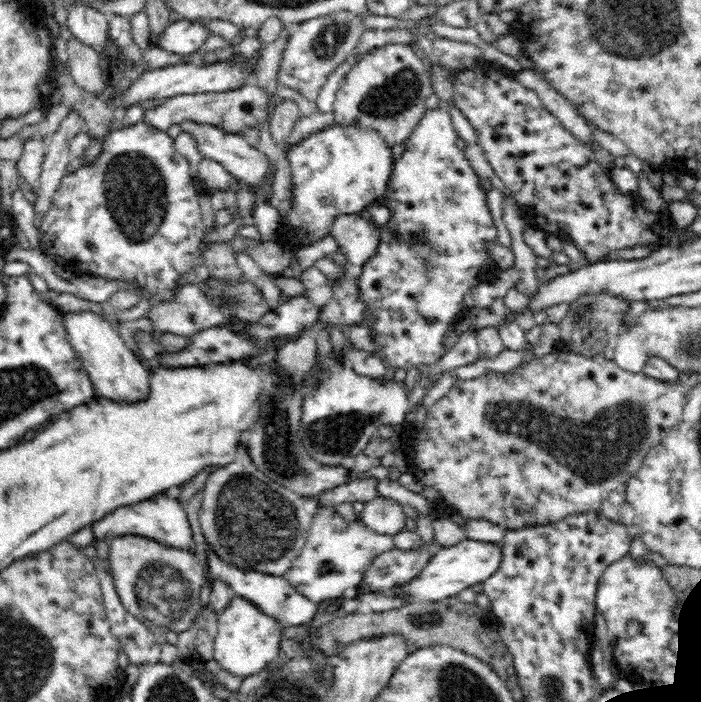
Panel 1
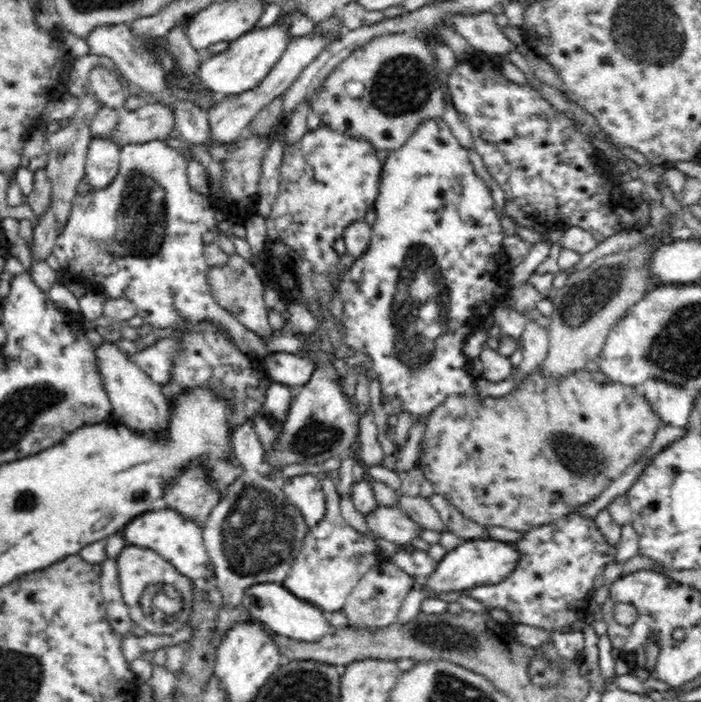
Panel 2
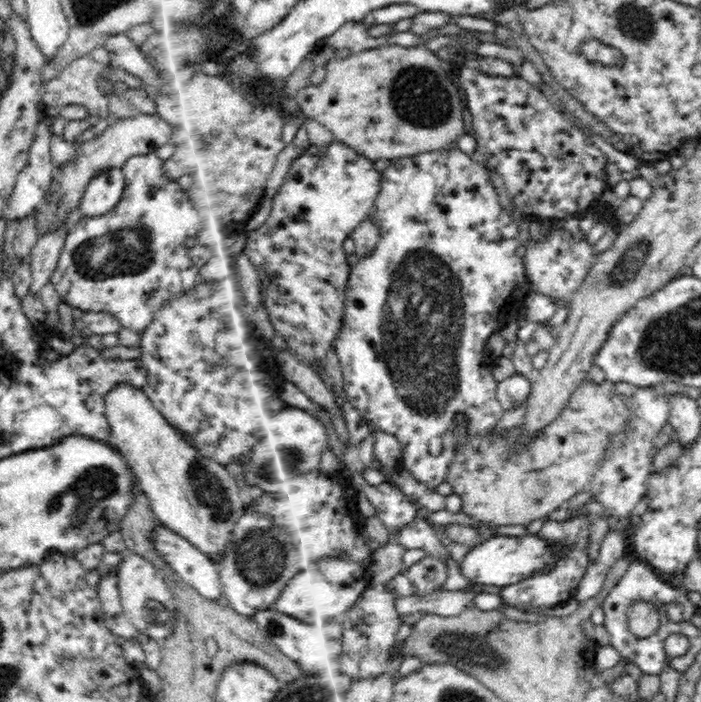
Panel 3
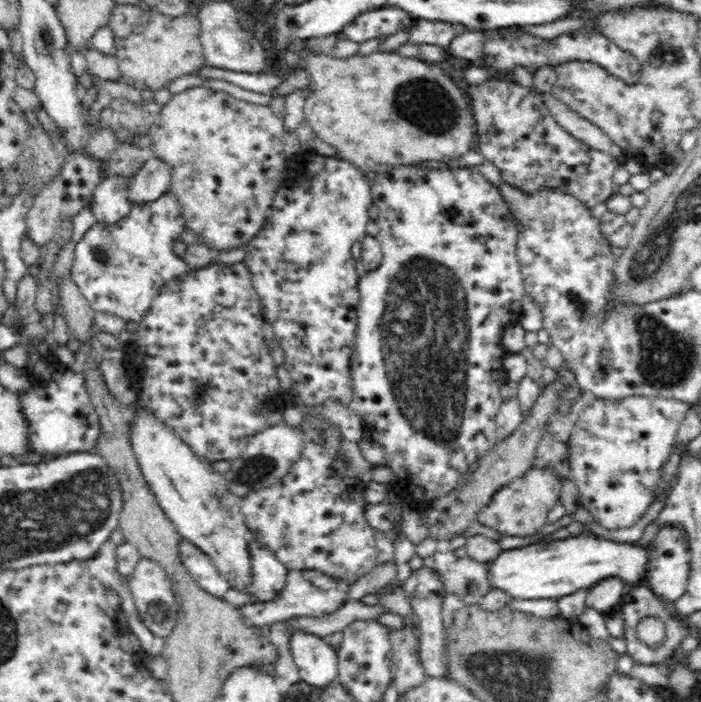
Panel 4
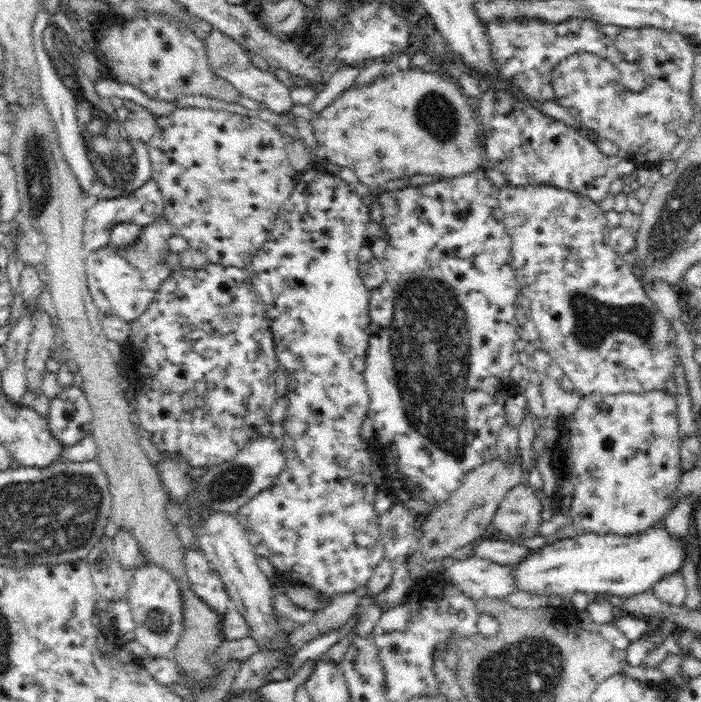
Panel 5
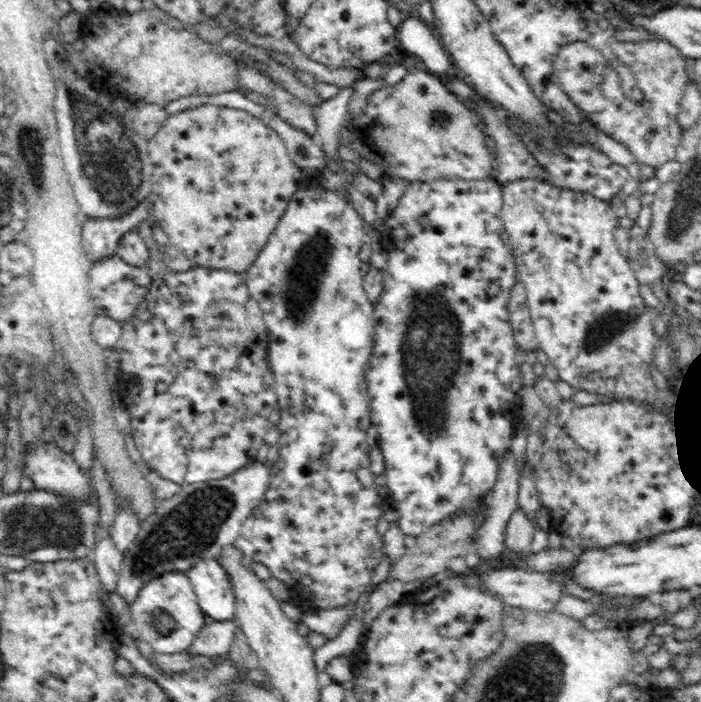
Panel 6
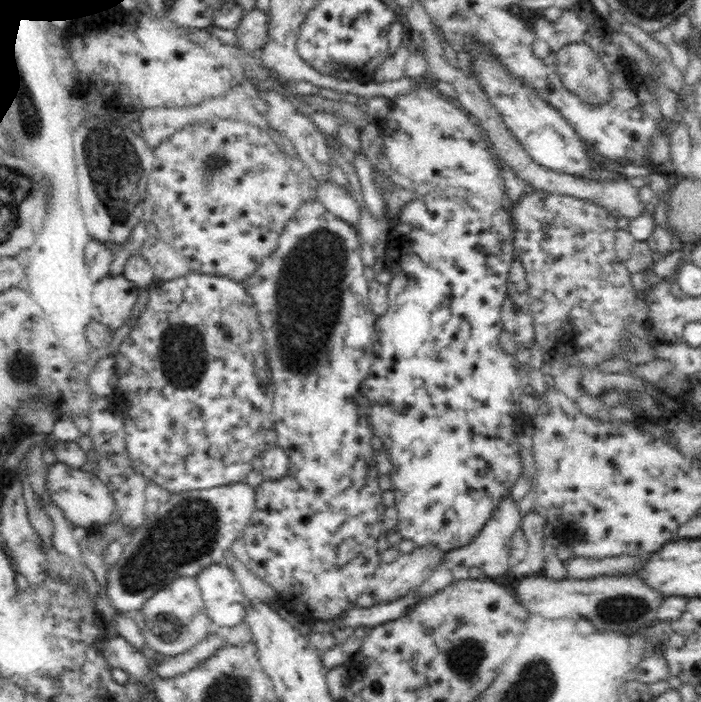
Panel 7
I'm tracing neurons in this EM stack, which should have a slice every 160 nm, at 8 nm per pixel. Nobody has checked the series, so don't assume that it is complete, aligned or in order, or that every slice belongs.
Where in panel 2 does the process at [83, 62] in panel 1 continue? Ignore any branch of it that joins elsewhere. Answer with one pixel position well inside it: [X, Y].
[105, 85]

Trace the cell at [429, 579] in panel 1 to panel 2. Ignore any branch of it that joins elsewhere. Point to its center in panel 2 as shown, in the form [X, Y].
[486, 562]

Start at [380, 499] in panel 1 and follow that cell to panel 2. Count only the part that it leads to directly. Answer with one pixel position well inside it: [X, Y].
[391, 524]

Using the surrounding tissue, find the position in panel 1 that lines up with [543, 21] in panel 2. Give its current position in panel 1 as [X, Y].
[535, 19]

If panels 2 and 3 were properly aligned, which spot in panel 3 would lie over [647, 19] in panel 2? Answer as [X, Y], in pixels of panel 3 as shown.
[632, 8]

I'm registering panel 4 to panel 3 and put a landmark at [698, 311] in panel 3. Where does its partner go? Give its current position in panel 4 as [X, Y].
[697, 321]

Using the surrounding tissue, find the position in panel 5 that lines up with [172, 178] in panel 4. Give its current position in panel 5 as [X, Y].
[175, 183]

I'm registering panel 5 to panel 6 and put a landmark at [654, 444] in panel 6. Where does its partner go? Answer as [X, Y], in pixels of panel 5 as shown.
[649, 438]

